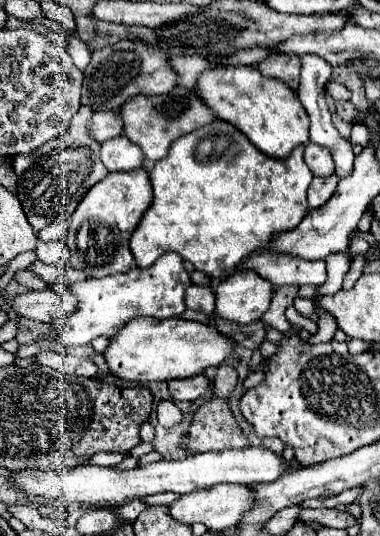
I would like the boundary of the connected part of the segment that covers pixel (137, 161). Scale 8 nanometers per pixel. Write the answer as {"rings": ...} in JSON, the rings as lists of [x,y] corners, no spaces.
{"rings":[[[118,136],[118,138],[102,142],[100,158],[102,158],[104,166],[108,168],[108,172],[144,168],[142,148],[134,146],[132,140],[126,136]]]}

